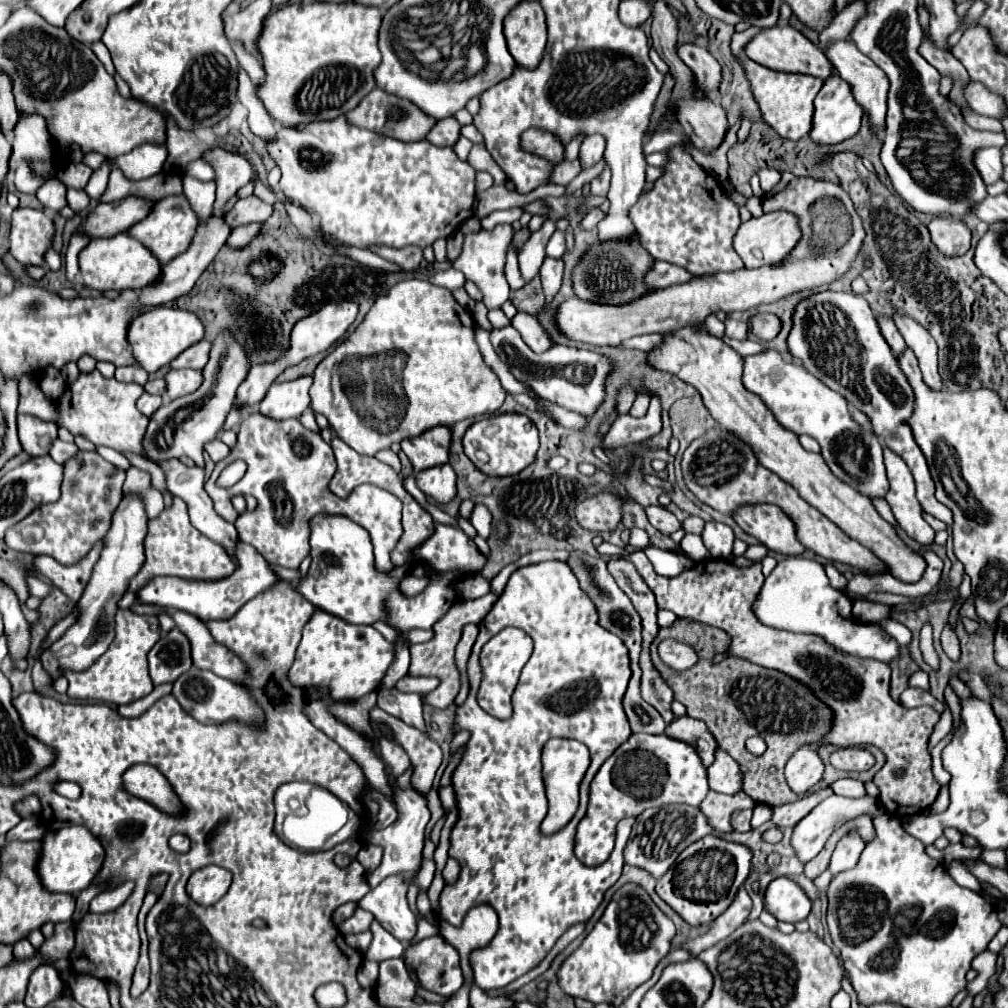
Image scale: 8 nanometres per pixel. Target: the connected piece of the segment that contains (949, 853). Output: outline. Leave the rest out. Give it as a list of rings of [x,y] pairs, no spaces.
[[[956,843],[940,851],[934,845],[926,845],[926,853],[940,863],[950,863],[950,861],[962,861],[962,859],[976,859],[982,853],[982,849],[966,849],[964,845]]]

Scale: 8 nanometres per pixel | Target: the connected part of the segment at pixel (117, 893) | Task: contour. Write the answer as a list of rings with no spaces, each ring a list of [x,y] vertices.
[[[124,881],[124,883],[120,883],[118,887],[100,893],[98,897],[94,897],[94,899],[90,901],[90,911],[92,911],[92,913],[108,913],[110,909],[114,909],[114,907],[118,907],[122,901],[126,901],[126,895],[130,895],[132,889],[134,889],[134,883],[132,883],[132,881]]]

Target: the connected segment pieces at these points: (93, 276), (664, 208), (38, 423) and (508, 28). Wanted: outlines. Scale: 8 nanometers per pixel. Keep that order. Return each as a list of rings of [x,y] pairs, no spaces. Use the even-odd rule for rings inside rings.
[[[118,233],[114,237],[96,237],[88,243],[88,247],[80,253],[80,273],[86,287],[96,291],[124,291],[124,289],[140,289],[154,283],[160,275],[160,261],[146,249],[138,239],[130,233]]]
[[[674,147],[668,153],[670,153],[672,161],[668,165],[664,165],[666,173],[656,181],[654,189],[650,193],[642,195],[638,199],[638,203],[632,205],[632,209],[628,211],[630,221],[634,223],[636,231],[640,233],[640,245],[654,259],[662,259],[662,261],[680,265],[680,267],[692,271],[694,275],[706,275],[712,271],[744,269],[742,259],[732,249],[732,237],[740,227],[738,207],[728,197],[724,197],[718,181],[714,177],[706,175],[706,171],[698,163],[694,163],[694,159],[682,147]]]
[[[18,415],[18,437],[22,449],[32,457],[46,455],[58,437],[58,425],[42,421],[34,415]]]
[[[522,1],[504,21],[508,51],[524,69],[536,69],[546,49],[546,21],[538,3]]]

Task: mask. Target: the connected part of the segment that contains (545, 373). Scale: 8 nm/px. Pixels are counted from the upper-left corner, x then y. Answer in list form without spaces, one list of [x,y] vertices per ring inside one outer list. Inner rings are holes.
[[[512,325],[492,329],[490,343],[498,353],[498,357],[502,359],[502,363],[510,369],[510,373],[518,381],[532,385],[532,389],[540,397],[558,403],[560,407],[566,407],[570,411],[576,411],[580,415],[592,415],[594,409],[602,403],[604,379],[610,373],[610,361],[606,357],[588,349],[576,349],[566,345],[554,345],[542,355],[536,355],[534,351],[530,351],[530,347],[522,341],[520,333]]]

